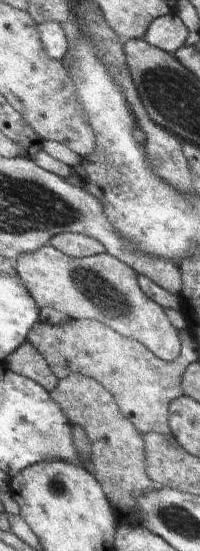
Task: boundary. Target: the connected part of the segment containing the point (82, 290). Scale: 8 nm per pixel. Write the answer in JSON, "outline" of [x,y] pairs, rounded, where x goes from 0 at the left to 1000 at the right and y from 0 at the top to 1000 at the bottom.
{"outline":[[[235,443],[180,456],[115,459],[80,472],[80,497],[195,559],[270,559],[350,579],[475,579],[615,610],[705,619],[790,652],[840,659],[885,653],[910,633],[895,599],[865,593],[815,563],[865,559],[905,566],[890,535],[685,497],[535,457],[390,470],[335,466]]]}

